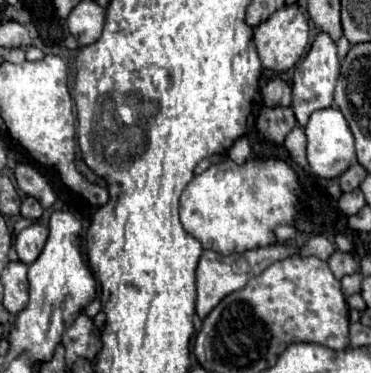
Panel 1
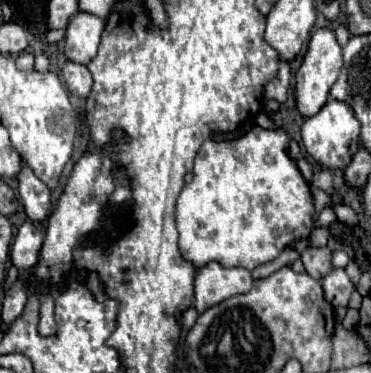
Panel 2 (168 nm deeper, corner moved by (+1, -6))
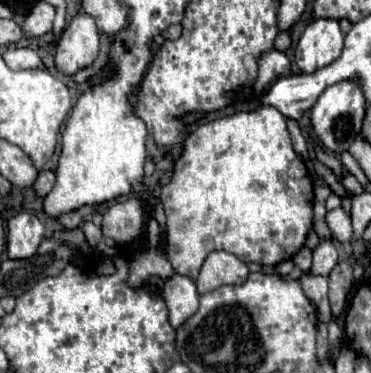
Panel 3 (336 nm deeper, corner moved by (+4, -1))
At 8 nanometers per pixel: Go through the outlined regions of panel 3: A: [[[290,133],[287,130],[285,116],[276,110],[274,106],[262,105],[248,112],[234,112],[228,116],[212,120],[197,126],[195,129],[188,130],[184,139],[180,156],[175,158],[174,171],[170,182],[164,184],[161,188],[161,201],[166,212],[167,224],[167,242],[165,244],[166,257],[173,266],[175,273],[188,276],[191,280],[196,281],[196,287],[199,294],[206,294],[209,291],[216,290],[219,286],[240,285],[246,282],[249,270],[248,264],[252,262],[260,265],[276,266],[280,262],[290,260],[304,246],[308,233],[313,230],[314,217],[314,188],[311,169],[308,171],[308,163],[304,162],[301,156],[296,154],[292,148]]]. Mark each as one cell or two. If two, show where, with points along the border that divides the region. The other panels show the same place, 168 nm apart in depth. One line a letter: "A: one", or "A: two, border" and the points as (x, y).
A: two, border (247, 265), (233, 253), (223, 249), (215, 249), (203, 260), (196, 275), (196, 280)

